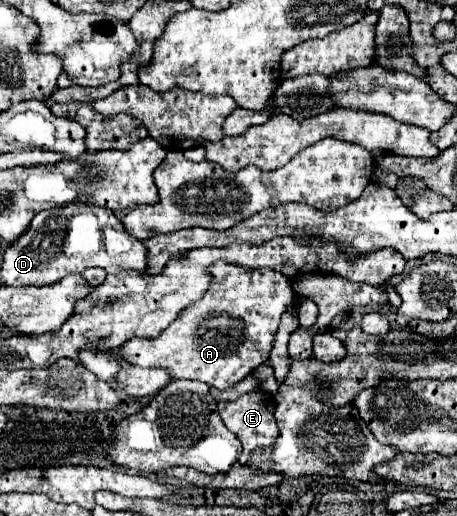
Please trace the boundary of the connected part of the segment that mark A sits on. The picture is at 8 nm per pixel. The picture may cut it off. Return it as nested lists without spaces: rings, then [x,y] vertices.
[[[219,260],[209,268],[213,276],[201,300],[183,310],[157,338],[133,338],[119,348],[121,360],[141,368],[165,368],[171,378],[199,380],[217,390],[235,386],[269,360],[281,314],[293,306],[291,282],[275,270],[249,270]]]

